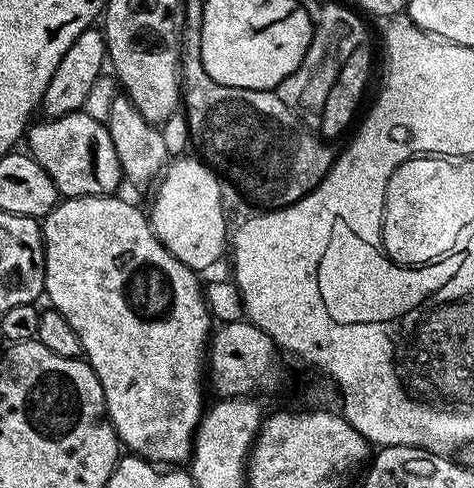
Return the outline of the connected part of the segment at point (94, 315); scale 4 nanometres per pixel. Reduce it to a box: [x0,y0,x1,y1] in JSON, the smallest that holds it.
[41,195,212,467]

